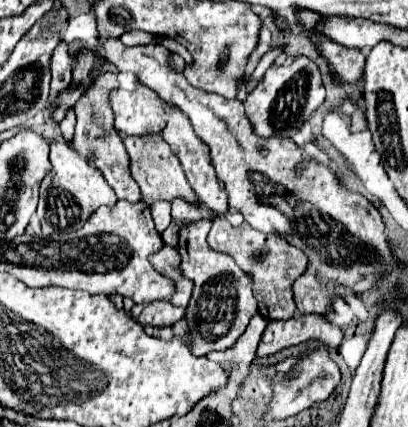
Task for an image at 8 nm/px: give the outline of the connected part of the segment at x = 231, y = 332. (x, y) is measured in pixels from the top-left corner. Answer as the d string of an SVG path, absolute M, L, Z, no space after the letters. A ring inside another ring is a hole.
M199 219L181 227L179 233L179 253L183 275L189 277L195 287L187 309L187 319L191 329L189 349L195 355L205 355L209 351L223 351L231 347L247 329L251 317L257 313L257 301L253 297L253 281L235 265L233 257L219 253L207 245L211 219Z

